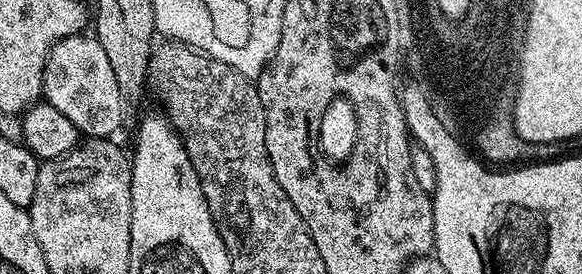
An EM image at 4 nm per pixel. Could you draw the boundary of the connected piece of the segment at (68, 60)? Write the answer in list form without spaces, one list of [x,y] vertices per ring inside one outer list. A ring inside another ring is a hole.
[[[76,35],[57,42],[49,51],[43,72],[43,97],[69,123],[79,128],[84,138],[110,138],[119,133],[121,119],[120,88],[113,75],[113,66],[94,35]]]

